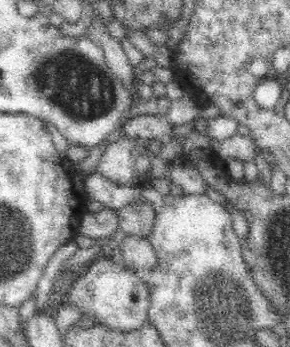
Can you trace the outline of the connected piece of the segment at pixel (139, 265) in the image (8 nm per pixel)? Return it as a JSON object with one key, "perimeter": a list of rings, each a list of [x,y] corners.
{"perimeter":[[[125,236],[118,250],[124,264],[143,275],[156,266],[156,253],[147,238]]]}

